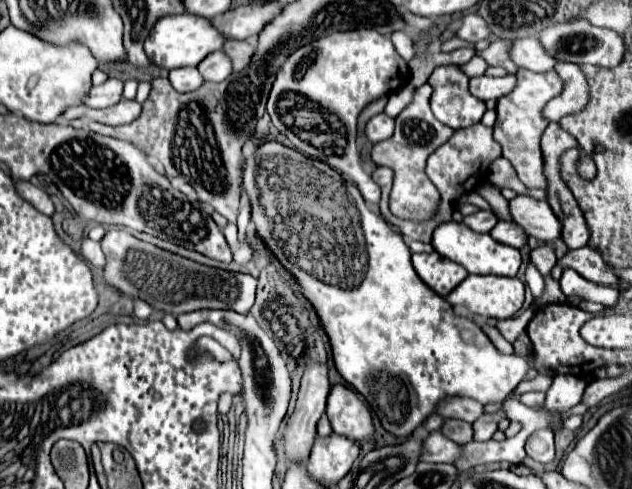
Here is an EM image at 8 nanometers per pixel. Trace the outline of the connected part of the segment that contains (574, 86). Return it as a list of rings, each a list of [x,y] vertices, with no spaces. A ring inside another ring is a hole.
[[[557,62],[555,72],[559,74],[559,78],[563,82],[563,92],[557,94],[555,98],[551,98],[547,102],[547,106],[543,108],[543,118],[549,122],[557,122],[561,116],[583,110],[585,102],[589,100],[585,76],[581,74],[577,64]]]

